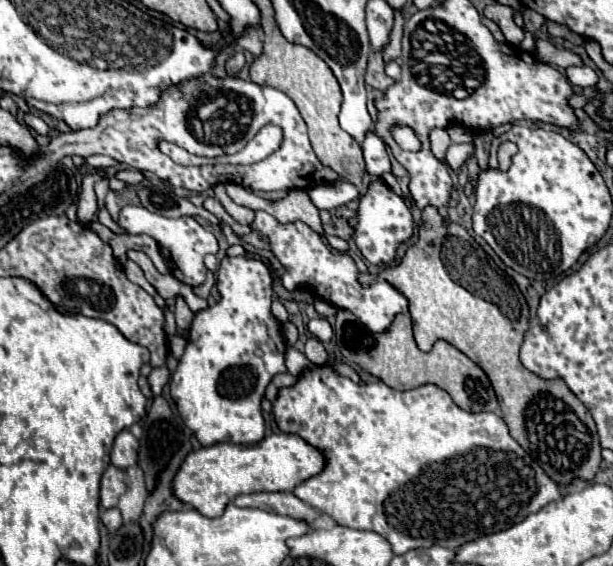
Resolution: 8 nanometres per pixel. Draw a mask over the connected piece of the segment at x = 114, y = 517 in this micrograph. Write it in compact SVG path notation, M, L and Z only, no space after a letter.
M111 507L111 509L103 509L101 511L101 521L105 523L105 527L113 533L121 527L121 513L117 507Z

